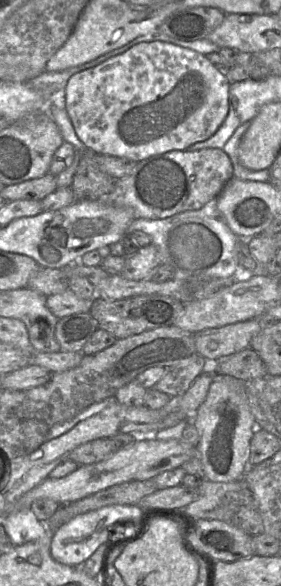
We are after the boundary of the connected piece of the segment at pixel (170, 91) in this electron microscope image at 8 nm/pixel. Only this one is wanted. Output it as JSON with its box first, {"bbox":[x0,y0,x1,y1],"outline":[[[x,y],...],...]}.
{"bbox":[66,42,230,162],"outline":[[[141,42],[126,52],[72,75],[66,84],[66,110],[88,150],[140,162],[172,150],[186,150],[213,136],[229,111],[230,82],[207,56],[161,42]]]}

